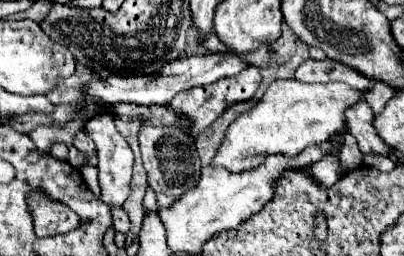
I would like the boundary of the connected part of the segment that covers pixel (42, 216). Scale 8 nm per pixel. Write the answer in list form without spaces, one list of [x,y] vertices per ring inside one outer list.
[[[32,191],[32,195],[28,195],[28,205],[32,209],[34,233],[38,237],[62,235],[80,225],[80,219],[74,211],[64,207],[64,203],[48,199],[44,191]]]

